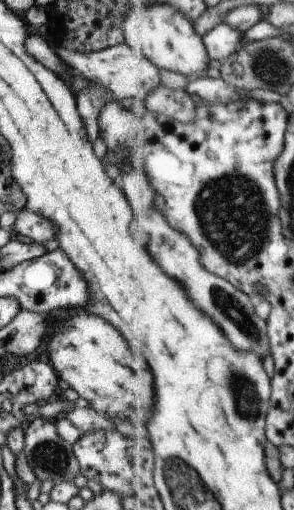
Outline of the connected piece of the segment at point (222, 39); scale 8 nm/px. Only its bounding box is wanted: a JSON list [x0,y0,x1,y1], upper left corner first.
[204,23,241,62]

